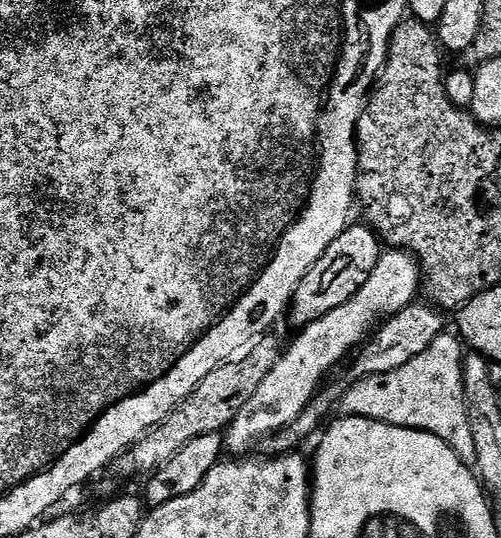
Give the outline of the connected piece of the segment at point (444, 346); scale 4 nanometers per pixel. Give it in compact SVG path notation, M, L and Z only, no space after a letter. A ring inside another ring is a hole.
M444 333L401 369L380 373L367 379L351 382L342 392L340 411L343 416L355 415L361 419L375 419L391 423L393 427L407 425L416 431L427 431L440 437L467 465L476 464L476 444L472 425L468 421L468 405L464 395L462 360L464 343L457 334Z

